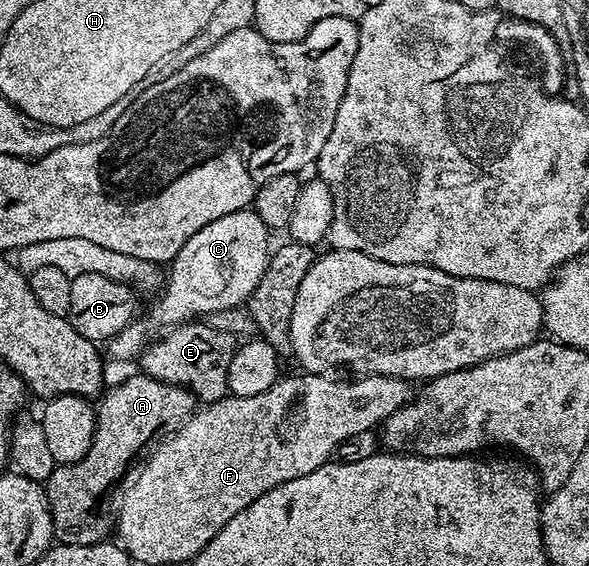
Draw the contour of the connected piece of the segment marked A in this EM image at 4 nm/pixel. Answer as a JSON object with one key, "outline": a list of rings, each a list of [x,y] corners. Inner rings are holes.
{"outline":[[[142,371],[136,373],[136,377],[117,382],[98,398],[95,435],[89,451],[77,463],[56,465],[45,482],[51,528],[58,544],[96,545],[108,540],[113,533],[113,521],[110,516],[99,514],[99,500],[118,486],[132,468],[131,460],[143,448],[146,450],[162,429],[174,430],[196,412],[197,398],[190,389],[158,381]]]}

